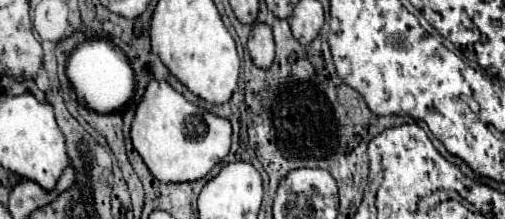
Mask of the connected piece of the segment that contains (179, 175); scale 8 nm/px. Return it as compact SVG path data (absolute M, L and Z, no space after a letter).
M153 79L141 103L131 127L131 141L135 151L143 157L149 171L161 183L183 183L203 179L231 149L233 127L231 121L219 117L203 107L193 105L181 93L177 93L167 81Z

